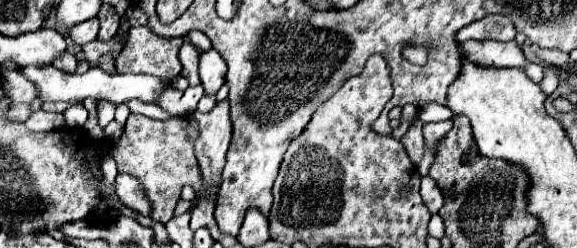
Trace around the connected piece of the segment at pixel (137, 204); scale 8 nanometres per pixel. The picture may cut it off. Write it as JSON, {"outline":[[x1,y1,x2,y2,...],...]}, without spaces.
{"outline":[[118,175,116,177,116,195,122,199,122,203,138,213,142,213,144,217,148,217,150,207,148,207,148,197,144,187,130,175]]}

